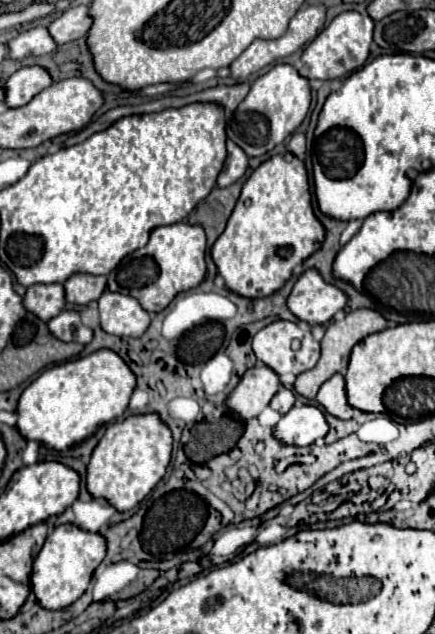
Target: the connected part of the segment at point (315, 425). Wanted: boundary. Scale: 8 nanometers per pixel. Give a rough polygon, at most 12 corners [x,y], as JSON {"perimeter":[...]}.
{"perimeter":[[300,405],[272,431],[282,445],[306,447],[328,433],[318,407]]}

